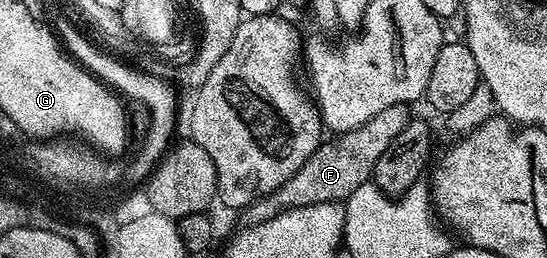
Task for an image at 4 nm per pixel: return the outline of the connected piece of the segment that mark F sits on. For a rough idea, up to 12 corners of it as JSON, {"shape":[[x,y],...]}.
{"shape":[[408,105],[313,151],[280,189],[243,210],[257,225],[282,210],[347,201],[402,135]]}

